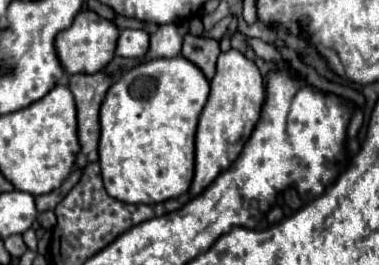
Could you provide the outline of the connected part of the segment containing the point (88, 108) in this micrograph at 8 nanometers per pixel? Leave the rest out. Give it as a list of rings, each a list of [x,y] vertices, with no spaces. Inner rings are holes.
[[[105,70],[95,74],[73,74],[69,88],[77,104],[77,124],[79,124],[79,144],[81,152],[77,156],[77,166],[83,168],[87,162],[95,162],[99,146],[99,108],[111,86],[113,76]]]

